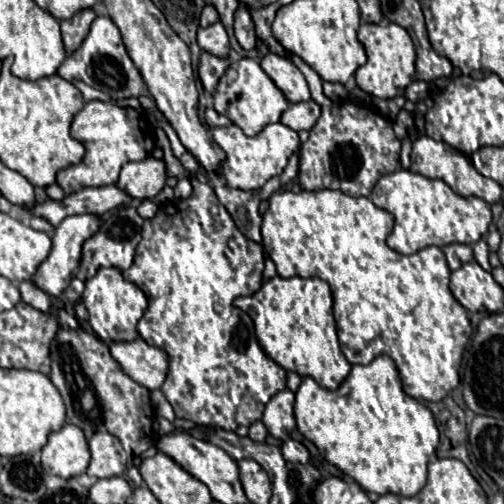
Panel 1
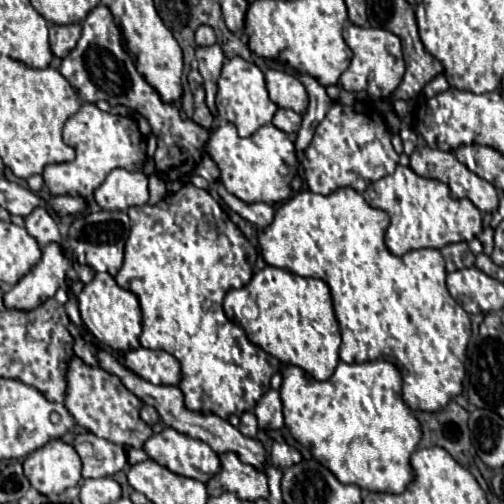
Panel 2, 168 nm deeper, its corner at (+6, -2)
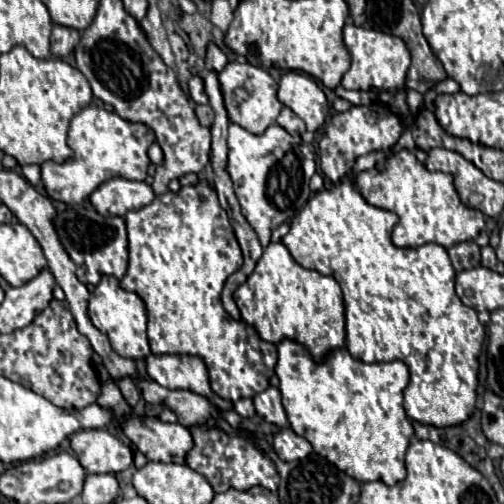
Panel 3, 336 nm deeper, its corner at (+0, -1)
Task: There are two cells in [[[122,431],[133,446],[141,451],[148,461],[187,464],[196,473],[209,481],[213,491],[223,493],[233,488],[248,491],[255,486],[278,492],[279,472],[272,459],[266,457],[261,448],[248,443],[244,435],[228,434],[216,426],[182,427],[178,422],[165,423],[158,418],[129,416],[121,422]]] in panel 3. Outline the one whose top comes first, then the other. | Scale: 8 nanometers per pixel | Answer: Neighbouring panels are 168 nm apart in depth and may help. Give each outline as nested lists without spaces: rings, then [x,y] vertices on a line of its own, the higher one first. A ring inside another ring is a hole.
[[[129,416],[126,420],[122,420],[121,427],[134,448],[141,451],[148,461],[184,465],[194,444],[189,428],[182,427],[178,422],[165,423],[158,418]]]
[[[196,426],[189,428],[193,436],[193,446],[187,455],[187,466],[209,481],[213,491],[223,493],[233,488],[248,491],[255,486],[263,487],[274,493],[278,492],[279,472],[272,459],[266,457],[261,448],[248,443],[244,435],[228,434],[216,426]]]

